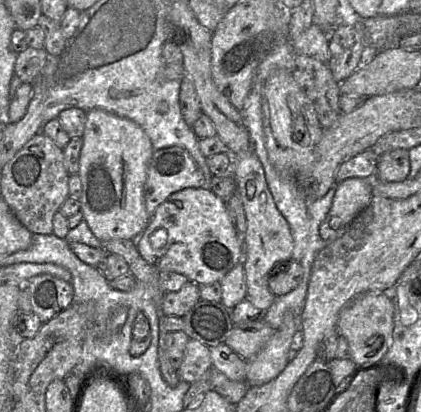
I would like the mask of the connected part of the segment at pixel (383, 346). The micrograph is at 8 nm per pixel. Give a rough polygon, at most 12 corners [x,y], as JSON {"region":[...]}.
{"region":[[387,292],[356,297],[340,312],[339,336],[355,371],[387,353],[394,306]]}

